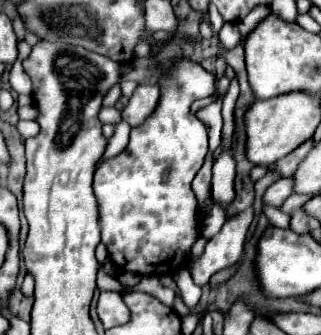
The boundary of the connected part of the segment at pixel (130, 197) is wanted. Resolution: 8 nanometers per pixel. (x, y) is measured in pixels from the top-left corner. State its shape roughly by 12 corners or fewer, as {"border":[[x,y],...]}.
{"border":[[172,58],[160,100],[94,174],[116,268],[174,272],[198,240],[208,154],[194,100],[214,74]]}

